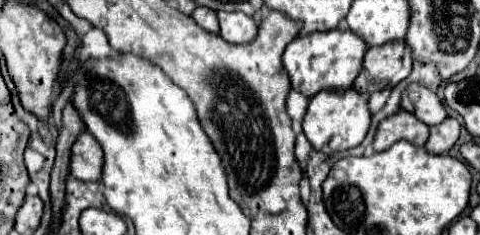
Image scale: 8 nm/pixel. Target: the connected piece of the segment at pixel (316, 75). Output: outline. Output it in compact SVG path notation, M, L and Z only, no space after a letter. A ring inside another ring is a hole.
M333 29L333 31L321 31L311 35L299 35L295 37L283 53L283 65L289 73L291 87L301 91L307 97L313 97L321 89L345 89L353 87L353 81L357 79L361 67L363 67L363 55L367 51L367 43L347 29Z

